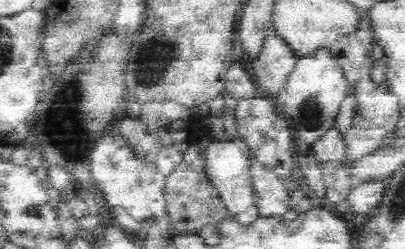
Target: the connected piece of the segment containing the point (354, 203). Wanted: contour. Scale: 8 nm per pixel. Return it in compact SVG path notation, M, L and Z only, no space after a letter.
M386 180L356 183L347 197L349 210L355 215L362 216L373 213L385 195L385 189L387 189Z

